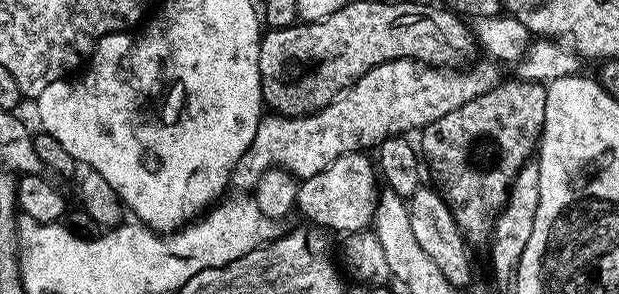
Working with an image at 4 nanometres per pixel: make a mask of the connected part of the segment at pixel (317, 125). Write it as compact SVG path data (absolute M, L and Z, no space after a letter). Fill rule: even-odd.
M417 59L386 61L367 71L360 79L355 79L321 111L294 116L265 114L254 133L254 141L250 141L246 153L242 153L242 157L238 157L238 165L234 165L231 186L237 187L240 190L237 192L240 193L251 192L271 167L283 167L297 180L303 181L322 173L324 167L338 157L368 149L364 147L375 148L383 139L388 139L391 135L404 135L412 133L408 131L416 130L419 132L434 121L438 121L438 117L446 117L446 113L474 101L474 97L482 97L482 93L490 93L490 89L498 86L502 81L501 68L492 61L480 62L476 61L461 67L432 67L429 63L419 63Z

